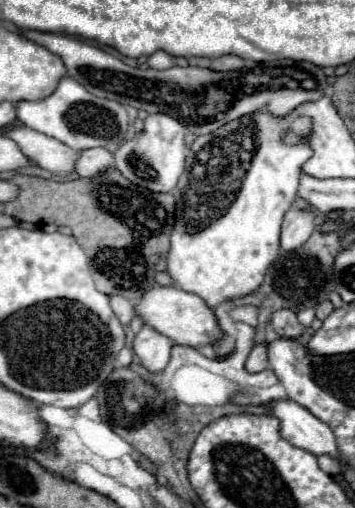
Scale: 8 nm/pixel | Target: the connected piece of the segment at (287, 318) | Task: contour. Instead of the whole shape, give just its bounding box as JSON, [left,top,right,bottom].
[271,310,303,338]

